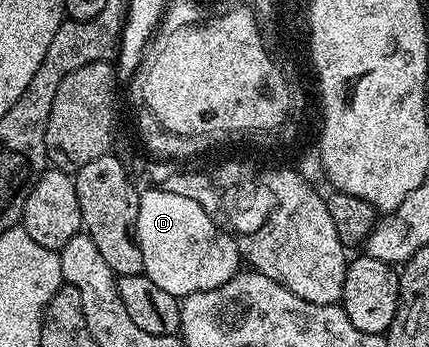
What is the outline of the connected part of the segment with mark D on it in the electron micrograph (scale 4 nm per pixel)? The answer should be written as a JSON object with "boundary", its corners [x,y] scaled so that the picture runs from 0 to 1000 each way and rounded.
{"boundary":[[[345,539],[326,556],[322,597],[326,611],[326,697],[322,712],[331,723],[336,795],[378,827],[396,850],[422,862],[452,850],[462,839],[490,839],[527,816],[562,772],[564,744],[550,709],[550,683],[543,674],[520,671],[503,646],[506,628],[480,620],[452,573],[431,573],[424,562],[406,562],[380,539]]]}

